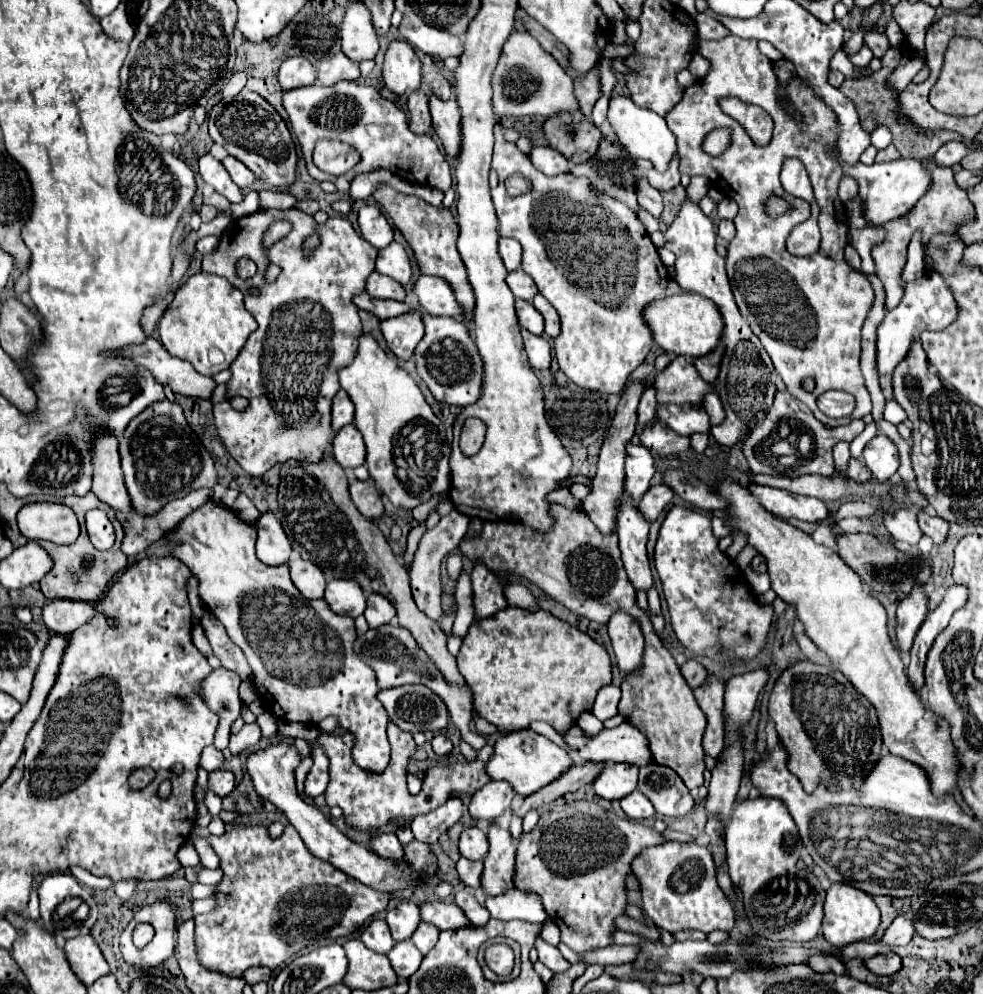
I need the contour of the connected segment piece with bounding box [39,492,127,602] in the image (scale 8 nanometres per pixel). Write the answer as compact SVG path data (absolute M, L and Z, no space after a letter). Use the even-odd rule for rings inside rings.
M89 492L89 494L83 496L83 498L77 498L77 496L75 496L71 508L73 508L75 514L77 514L77 519L80 524L80 535L71 546L65 546L65 548L63 548L63 554L61 554L61 570L51 570L51 572L39 582L39 584L41 584L41 592L43 592L47 598L51 598L51 600L67 598L67 600L97 602L97 600L101 598L101 594L107 590L109 582L113 582L113 578L127 566L127 556L121 552L123 528L117 526L115 544L113 544L109 550L101 552L101 550L97 550L97 548L91 544L91 540L89 540L89 536L87 536L87 530L85 530L85 518L83 518L83 516L85 516L85 512L87 512L89 508L103 508L103 510L107 512L109 520L111 520L113 524L117 524L115 512L113 512L107 504L103 504L93 492ZM85 554L95 554L93 566L85 566L85 564L83 564L83 556L85 556Z

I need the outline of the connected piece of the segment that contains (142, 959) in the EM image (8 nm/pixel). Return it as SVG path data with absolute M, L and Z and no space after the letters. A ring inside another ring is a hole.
M155 902L151 906L141 908L139 912L135 912L133 920L121 934L123 958L141 970L149 970L161 964L165 958L173 954L173 950L175 950L175 916L173 906L169 902ZM137 924L151 924L155 930L153 940L143 950L135 948L131 938Z

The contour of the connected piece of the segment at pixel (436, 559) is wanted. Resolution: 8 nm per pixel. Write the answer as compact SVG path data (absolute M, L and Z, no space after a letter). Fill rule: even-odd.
M455 508L443 516L439 520L439 524L431 530L427 530L419 542L419 548L415 552L415 560L411 564L411 590L413 590L413 598L415 598L415 604L417 608L429 616L431 620L441 620L441 614L443 614L443 586L441 586L441 562L447 554L451 554L453 550L459 548L459 542L463 540L465 532L467 532L467 526L469 526L469 516L457 512Z

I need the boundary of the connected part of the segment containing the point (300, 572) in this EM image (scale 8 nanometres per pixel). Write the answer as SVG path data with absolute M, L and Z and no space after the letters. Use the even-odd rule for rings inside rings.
M293 560L293 562L289 562L289 570L291 570L293 584L305 598L309 598L309 600L323 598L325 576L317 566L313 566L311 562L305 562L305 560Z

